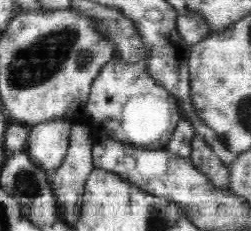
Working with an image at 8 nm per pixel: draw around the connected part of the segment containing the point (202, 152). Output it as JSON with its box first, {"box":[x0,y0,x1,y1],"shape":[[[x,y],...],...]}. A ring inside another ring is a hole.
{"box":[189,133,230,190],"shape":[[[195,133],[191,137],[189,159],[193,162],[193,166],[201,170],[201,173],[205,174],[218,189],[230,190],[230,168],[213,152],[201,134]]]}

